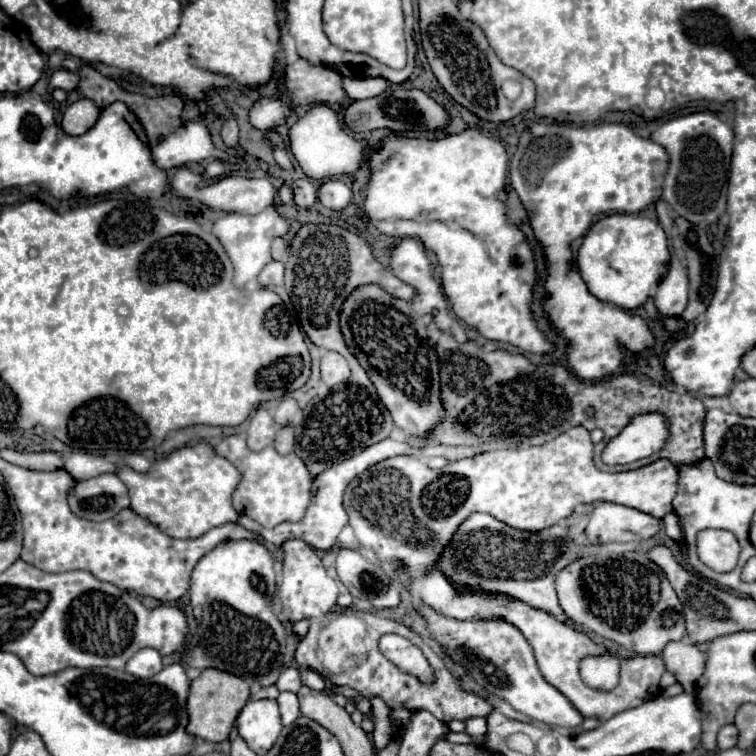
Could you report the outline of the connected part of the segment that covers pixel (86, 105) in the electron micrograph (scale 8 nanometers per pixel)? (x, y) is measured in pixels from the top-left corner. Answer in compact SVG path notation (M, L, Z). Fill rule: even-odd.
M88 98L76 100L66 108L62 116L62 130L70 136L82 136L96 124L98 116L100 116L100 108L92 100Z

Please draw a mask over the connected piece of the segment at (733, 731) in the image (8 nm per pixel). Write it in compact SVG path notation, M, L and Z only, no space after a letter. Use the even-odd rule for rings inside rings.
M728 724L728 726L720 728L720 732L718 732L718 748L720 750L734 748L736 740L738 740L738 728L734 724Z

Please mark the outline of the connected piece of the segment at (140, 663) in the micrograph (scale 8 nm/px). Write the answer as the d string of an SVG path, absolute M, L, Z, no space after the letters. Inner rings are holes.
M142 648L126 664L126 672L136 676L136 678L154 676L156 672L160 672L160 668L164 668L162 666L162 656L154 648Z

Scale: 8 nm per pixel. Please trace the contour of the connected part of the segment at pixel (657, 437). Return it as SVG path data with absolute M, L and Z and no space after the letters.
M656 412L635 416L616 438L608 442L602 460L612 466L630 464L658 452L668 438L668 420L662 417L662 414L658 414L660 418L658 422L652 420L654 416Z

